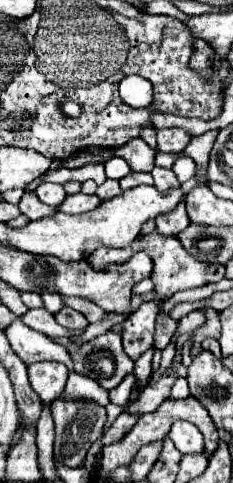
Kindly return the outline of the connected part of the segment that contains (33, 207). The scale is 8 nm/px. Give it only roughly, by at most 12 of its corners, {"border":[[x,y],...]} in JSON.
{"border":[[25,192],[19,210],[29,220],[57,214],[33,192]]}

